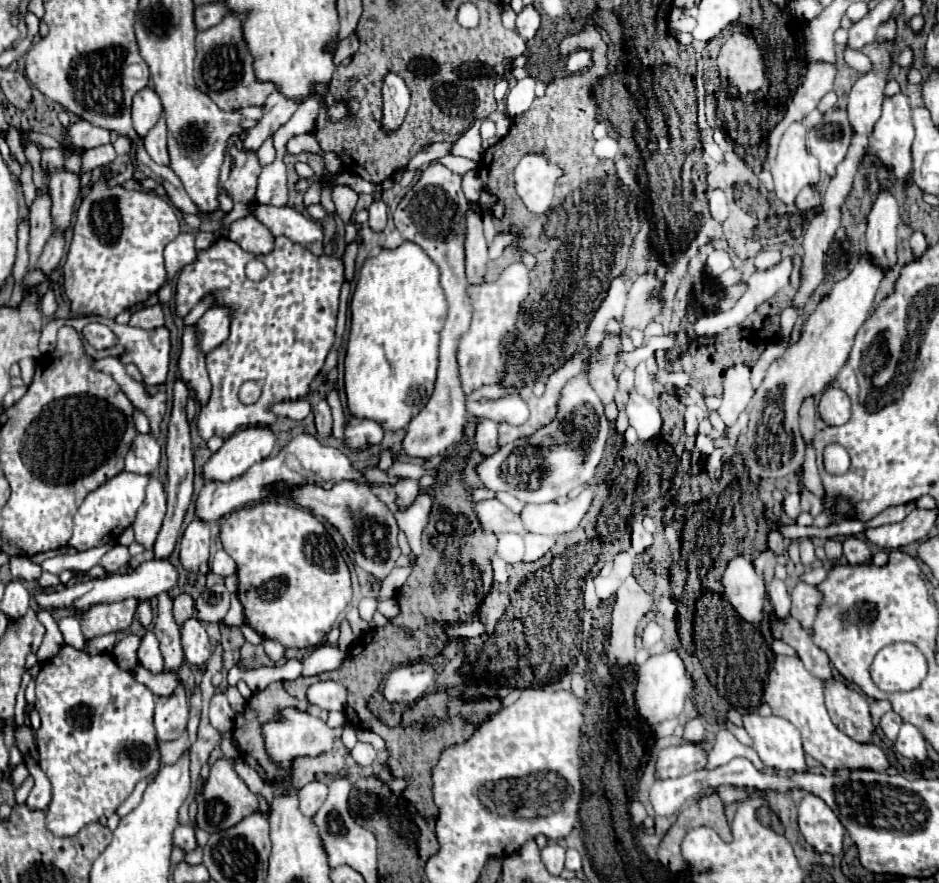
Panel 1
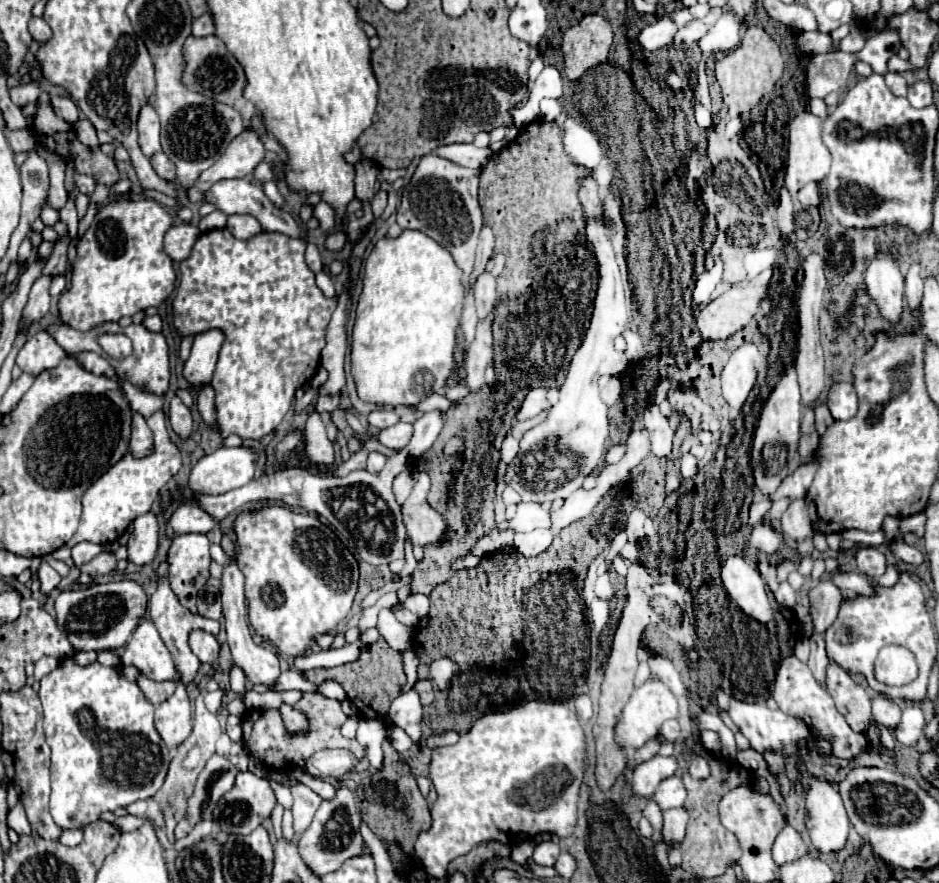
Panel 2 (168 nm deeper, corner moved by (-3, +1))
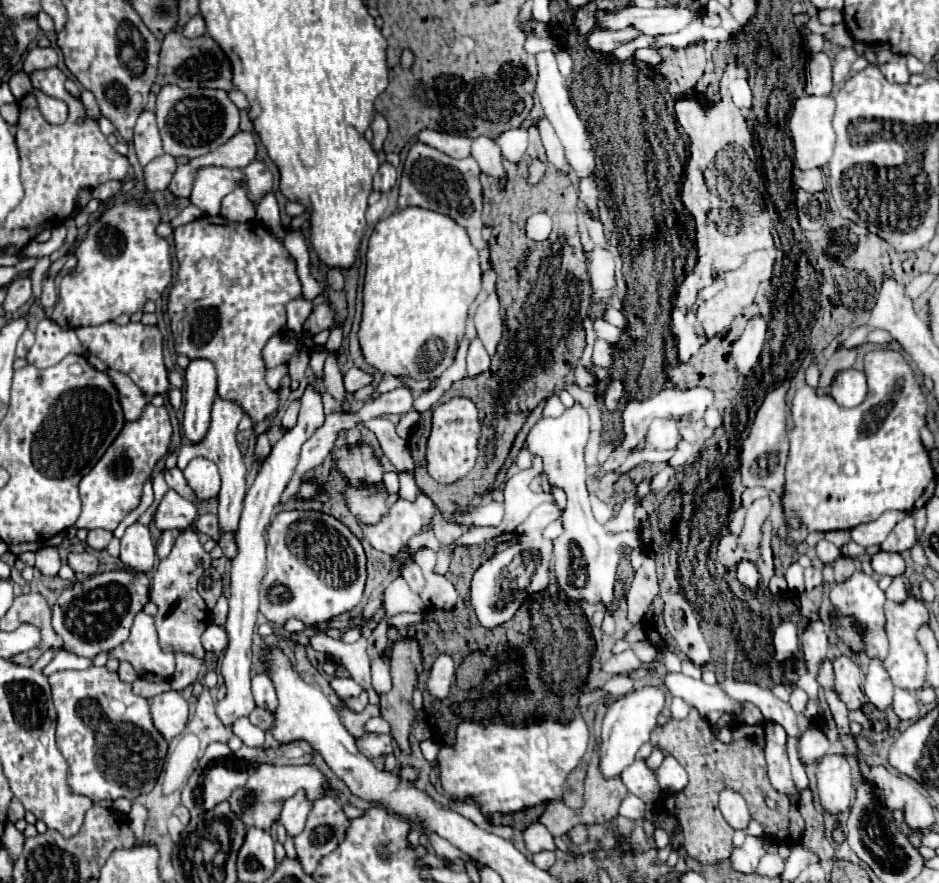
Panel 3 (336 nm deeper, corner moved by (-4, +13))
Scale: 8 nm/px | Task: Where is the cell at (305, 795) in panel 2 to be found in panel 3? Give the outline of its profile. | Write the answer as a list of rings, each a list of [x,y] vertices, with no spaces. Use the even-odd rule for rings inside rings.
[[[300,789],[288,801],[284,801],[284,807],[282,807],[282,813],[280,813],[280,821],[286,827],[288,835],[296,837],[304,829],[304,823],[306,823],[306,817],[308,817],[310,809],[312,809],[312,801],[306,797],[304,789]]]

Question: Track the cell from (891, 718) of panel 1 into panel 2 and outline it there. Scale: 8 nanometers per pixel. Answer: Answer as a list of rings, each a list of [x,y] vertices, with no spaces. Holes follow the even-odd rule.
[[[877,693],[871,701],[871,707],[873,707],[873,719],[883,725],[883,727],[889,727],[889,729],[895,729],[899,719],[901,719],[901,707],[891,701],[889,697],[883,697],[881,693]]]

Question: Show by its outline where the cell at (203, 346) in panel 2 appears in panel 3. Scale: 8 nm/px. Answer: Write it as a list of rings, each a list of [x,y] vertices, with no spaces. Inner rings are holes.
[[[192,359],[184,373],[184,435],[198,443],[208,431],[212,397],[216,395],[216,369],[208,359]]]

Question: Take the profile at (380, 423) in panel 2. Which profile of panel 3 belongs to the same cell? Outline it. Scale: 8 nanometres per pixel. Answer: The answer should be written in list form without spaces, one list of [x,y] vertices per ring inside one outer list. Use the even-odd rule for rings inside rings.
[[[394,389],[390,393],[382,393],[364,403],[364,407],[356,413],[356,419],[372,419],[382,415],[404,415],[412,409],[412,391],[410,389]]]

